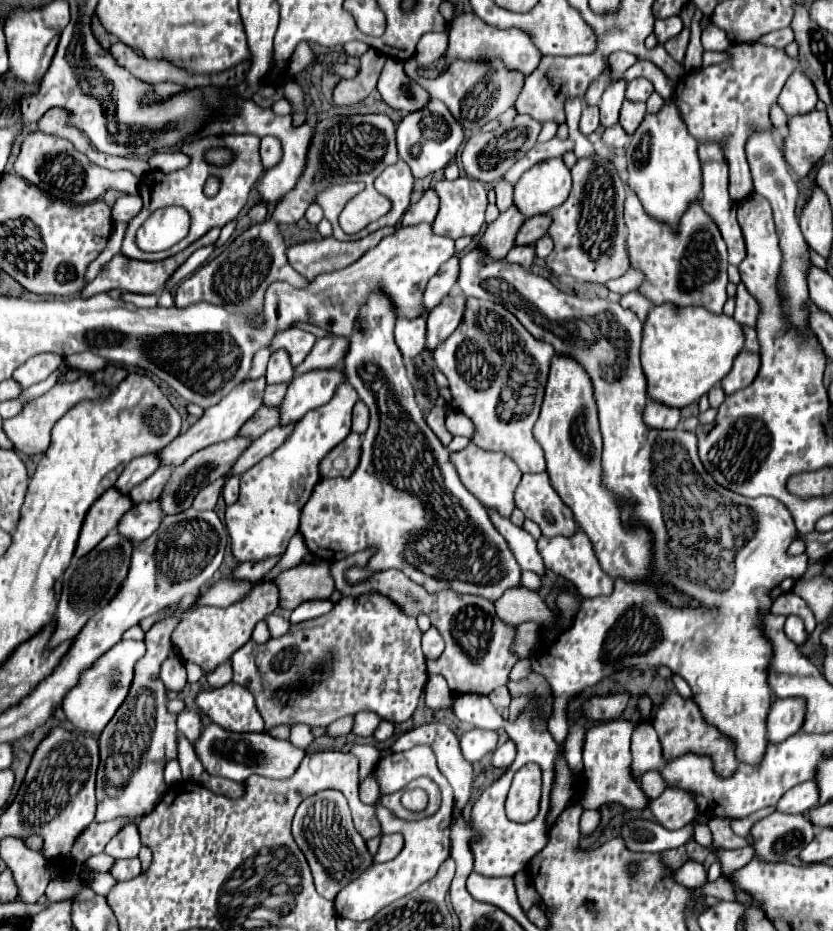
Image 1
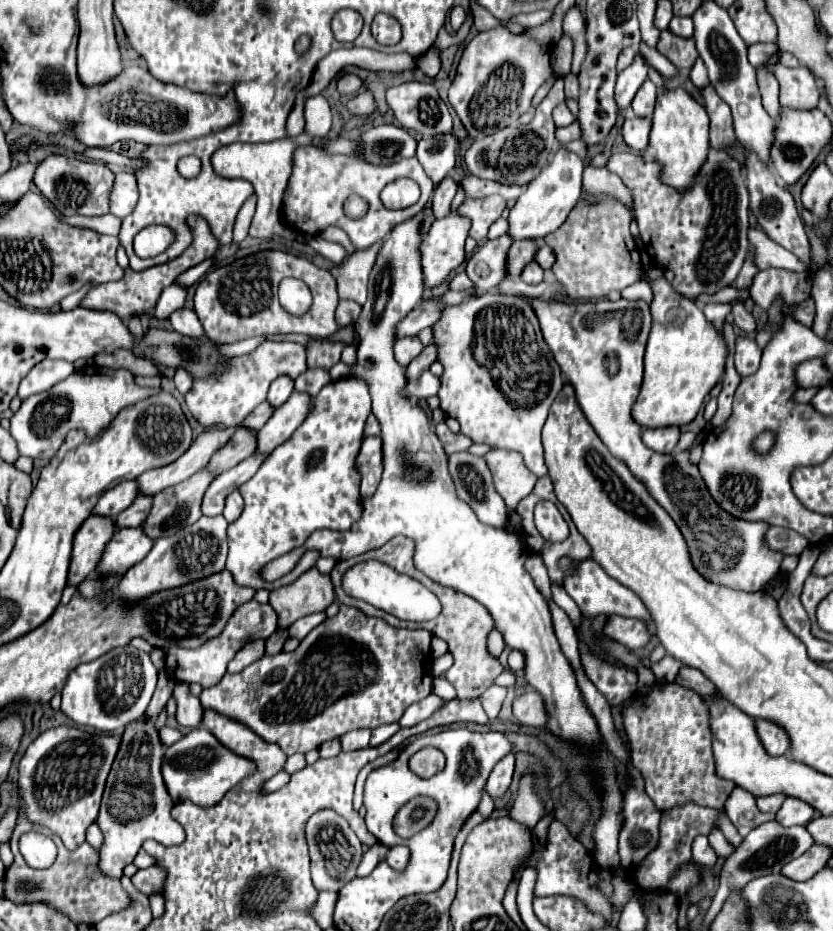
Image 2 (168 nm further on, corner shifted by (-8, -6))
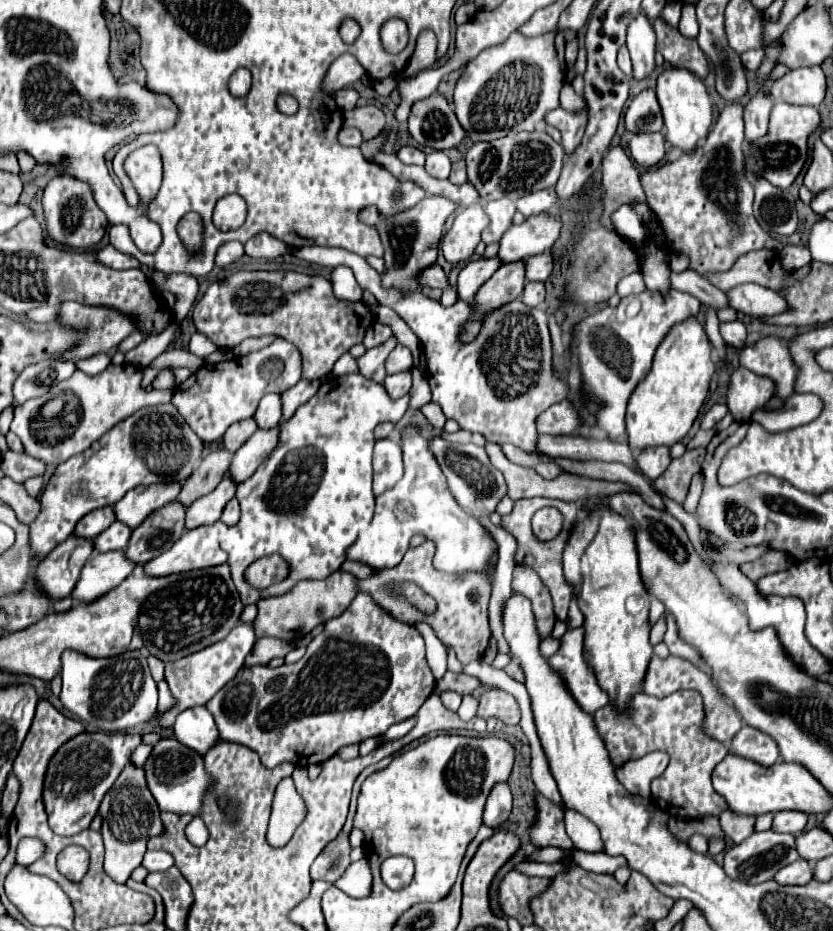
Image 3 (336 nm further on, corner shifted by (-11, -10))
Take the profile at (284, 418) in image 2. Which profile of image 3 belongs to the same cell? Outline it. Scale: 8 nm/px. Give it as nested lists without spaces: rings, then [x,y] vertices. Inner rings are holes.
[[[279,425],[271,429],[257,429],[251,435],[251,439],[247,439],[247,443],[243,443],[241,449],[237,449],[229,469],[229,477],[231,479],[235,477],[237,483],[251,477],[255,469],[271,455],[277,443],[279,443]]]

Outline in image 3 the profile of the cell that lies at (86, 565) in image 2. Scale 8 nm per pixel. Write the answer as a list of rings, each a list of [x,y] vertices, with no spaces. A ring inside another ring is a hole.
[[[71,535],[65,543],[55,547],[47,559],[43,559],[35,575],[39,575],[39,581],[47,587],[47,593],[53,599],[63,599],[71,595],[79,581],[79,573],[93,551],[95,547],[91,539]]]

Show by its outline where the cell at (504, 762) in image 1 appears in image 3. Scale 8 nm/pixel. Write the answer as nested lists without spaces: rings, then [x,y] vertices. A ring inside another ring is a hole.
[[[495,783],[487,797],[483,823],[489,827],[499,827],[511,813],[511,789],[507,783]]]

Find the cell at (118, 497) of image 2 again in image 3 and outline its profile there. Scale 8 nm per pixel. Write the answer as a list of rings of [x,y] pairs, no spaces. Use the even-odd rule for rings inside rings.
[[[113,505],[95,509],[95,511],[87,513],[87,515],[79,521],[79,527],[75,527],[75,535],[87,537],[87,539],[95,539],[95,537],[97,537],[101,531],[105,531],[113,521],[115,521]]]

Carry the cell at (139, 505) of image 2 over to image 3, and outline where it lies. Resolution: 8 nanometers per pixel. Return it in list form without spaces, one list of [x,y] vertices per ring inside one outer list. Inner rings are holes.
[[[115,521],[113,525],[109,525],[103,533],[99,533],[93,539],[95,545],[95,553],[105,553],[105,551],[115,551],[115,549],[125,549],[131,537],[131,527],[127,527],[125,523]]]

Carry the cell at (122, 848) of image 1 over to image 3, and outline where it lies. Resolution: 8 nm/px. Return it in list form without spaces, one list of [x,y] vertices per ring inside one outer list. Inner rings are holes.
[[[147,851],[143,867],[147,871],[167,871],[173,865],[173,857],[167,851]]]

